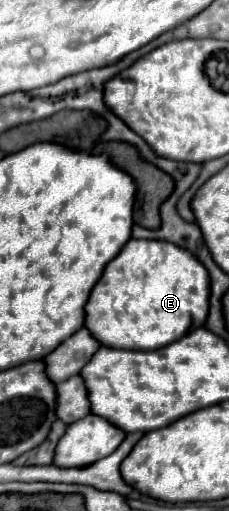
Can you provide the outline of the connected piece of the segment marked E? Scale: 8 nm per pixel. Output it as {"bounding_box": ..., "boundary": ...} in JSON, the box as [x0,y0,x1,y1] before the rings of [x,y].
{"bounding_box":[86,239,210,349],"boundary":[[[130,239],[124,249],[112,259],[100,281],[94,285],[86,303],[86,327],[100,337],[106,347],[118,349],[158,349],[172,341],[178,341],[192,329],[200,329],[206,323],[210,309],[210,275],[206,267],[186,249],[150,239]]]}

